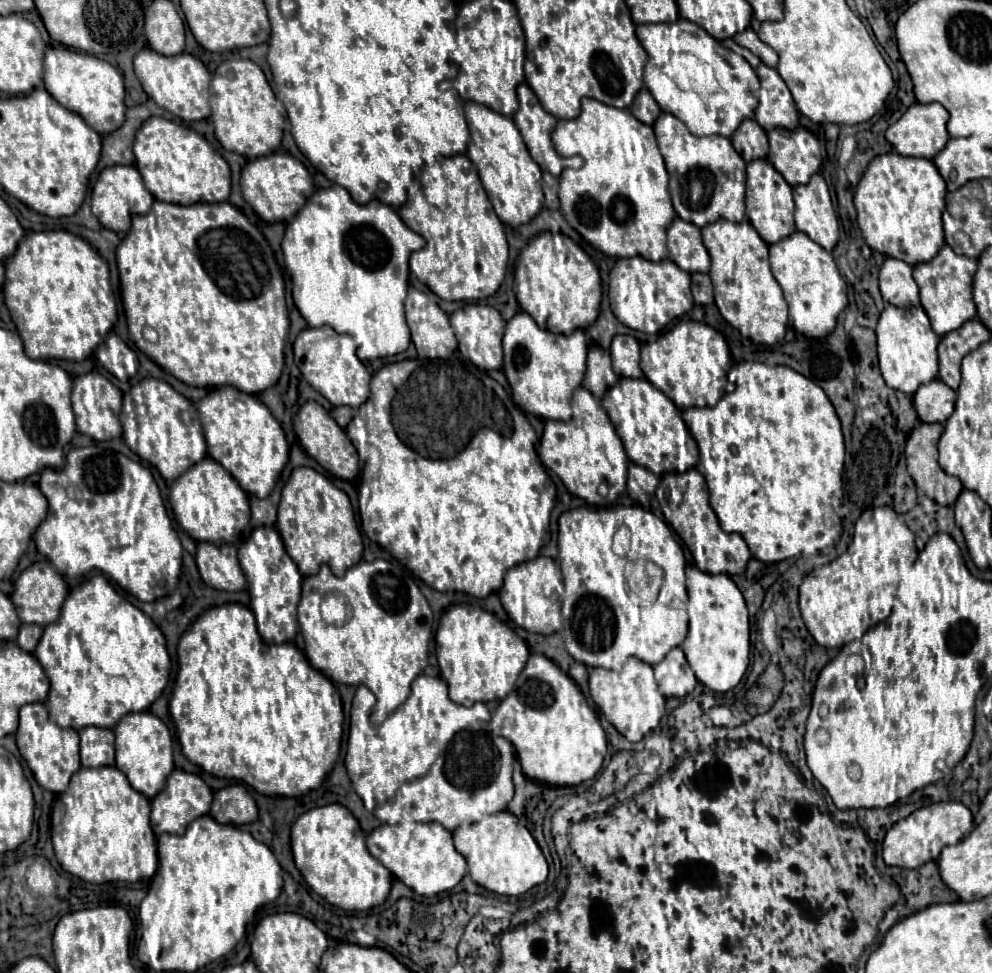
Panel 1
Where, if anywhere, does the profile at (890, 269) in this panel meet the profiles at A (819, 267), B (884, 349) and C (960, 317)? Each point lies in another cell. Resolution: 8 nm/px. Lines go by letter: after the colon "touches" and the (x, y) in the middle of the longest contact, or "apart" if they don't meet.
A: apart
B: touches (901, 307)
C: touches (917, 285)

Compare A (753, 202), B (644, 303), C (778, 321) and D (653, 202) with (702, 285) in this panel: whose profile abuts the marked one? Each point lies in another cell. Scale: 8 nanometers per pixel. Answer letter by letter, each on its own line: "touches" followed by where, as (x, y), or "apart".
A: apart
B: touches (691, 290)
C: touches (712, 286)
D: apart

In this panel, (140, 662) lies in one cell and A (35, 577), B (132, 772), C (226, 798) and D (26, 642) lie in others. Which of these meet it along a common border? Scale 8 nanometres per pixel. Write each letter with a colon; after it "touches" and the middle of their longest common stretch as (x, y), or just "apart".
A: touches (60, 610)
B: touches (129, 713)
C: apart
D: touches (38, 640)

